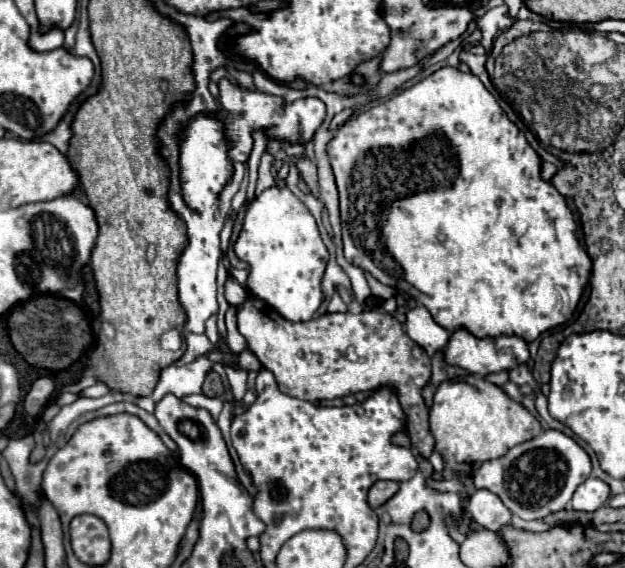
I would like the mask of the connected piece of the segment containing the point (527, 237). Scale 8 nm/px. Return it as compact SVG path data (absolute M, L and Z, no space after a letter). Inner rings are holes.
M441 67L439 71L435 71L433 75L425 77L423 81L411 85L409 89L405 89L405 91L393 95L393 97L387 99L387 101L381 101L381 103L369 107L367 111L361 111L357 117L351 117L347 123L343 123L343 125L339 127L339 131L335 133L333 141L329 141L329 145L327 145L327 155L329 155L329 161L331 161L333 175L335 175L335 183L337 183L337 191L339 191L339 207L341 207L341 223L343 223L343 249L345 249L345 259L347 259L349 263L361 267L363 271L369 271L369 273L371 273L377 281L381 281L383 285L401 289L401 291L405 291L405 293L407 293L407 287L417 289L419 293L413 295L413 297L415 297L421 305L425 305L425 307L431 311L433 319L435 319L441 327L445 327L447 331L457 329L457 327L465 327L465 329L467 329L469 333L473 333L475 337L515 335L515 337L521 337L521 339L525 339L527 343L531 343L531 341L535 341L541 333L545 333L545 331L549 331L549 329L553 329L553 327L557 327L557 325L563 325L563 323L573 315L573 311L577 309L577 303L579 303L579 299L581 299L581 295L583 295L583 291L585 291L585 285L587 285L587 281L589 281L591 257L587 255L587 251L583 249L583 245L581 245L579 239L577 239L577 223L575 223L575 217L573 217L573 213L569 211L565 197L563 197L551 183L547 183L547 181L541 179L541 157L539 157L539 155L533 151L533 147L527 143L525 135L507 119L507 115L503 113L503 109L499 107L499 103L495 101L495 97L485 89L485 85L481 83L481 79L479 79L477 75L473 75L473 73L461 73L461 71L455 69L455 67ZM439 233L443 233L447 239L445 239L445 241L437 241L437 235L439 235Z

